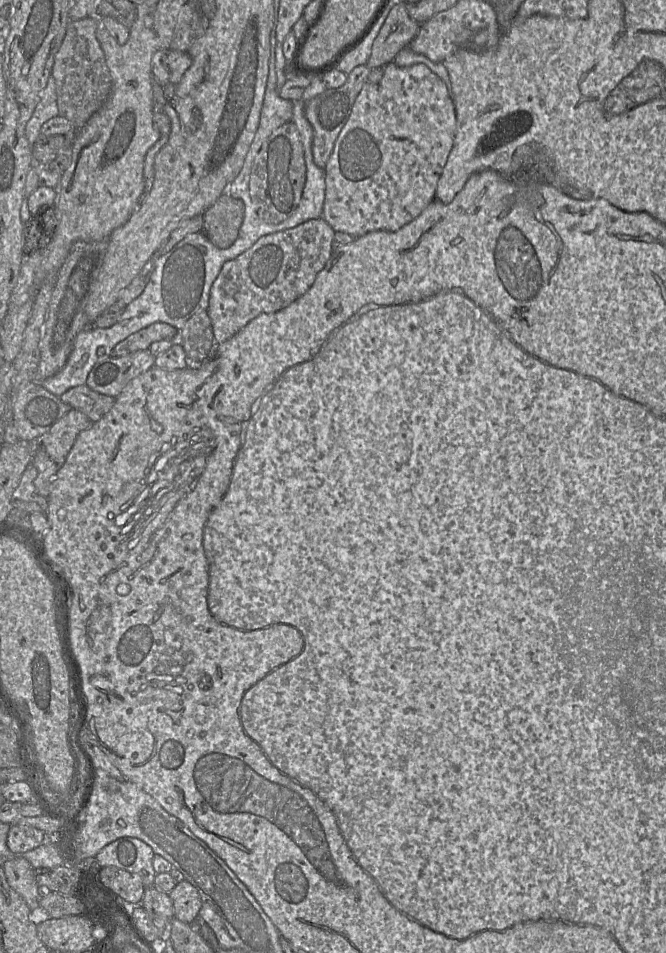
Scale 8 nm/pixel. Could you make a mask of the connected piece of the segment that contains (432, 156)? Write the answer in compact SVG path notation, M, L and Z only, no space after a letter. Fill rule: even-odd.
M394 62L384 66L384 74L380 82L367 81L353 104L350 116L339 133L332 154L326 164L325 199L322 218L335 232L345 232L354 237L361 237L373 231L396 231L414 220L435 199L439 178L443 172L448 156L454 144L456 131L456 113L453 100L446 84L426 65L417 63L408 67L399 67Z

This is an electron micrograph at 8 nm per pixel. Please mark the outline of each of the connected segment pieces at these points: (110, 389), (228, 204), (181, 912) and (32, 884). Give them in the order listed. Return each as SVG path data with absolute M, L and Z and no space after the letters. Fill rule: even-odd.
M149 349L139 350L127 356L99 356L88 374L86 385L101 394L117 397L135 377L152 368L155 356Z
M223 193L203 214L203 232L218 248L229 248L237 239L245 216L245 205Z
M186 880L176 884L169 896L173 903L174 917L190 924L198 916L202 900L197 889Z
M15 855L2 864L8 884L26 902L30 911L39 907L41 888L35 877L35 869L22 855Z

